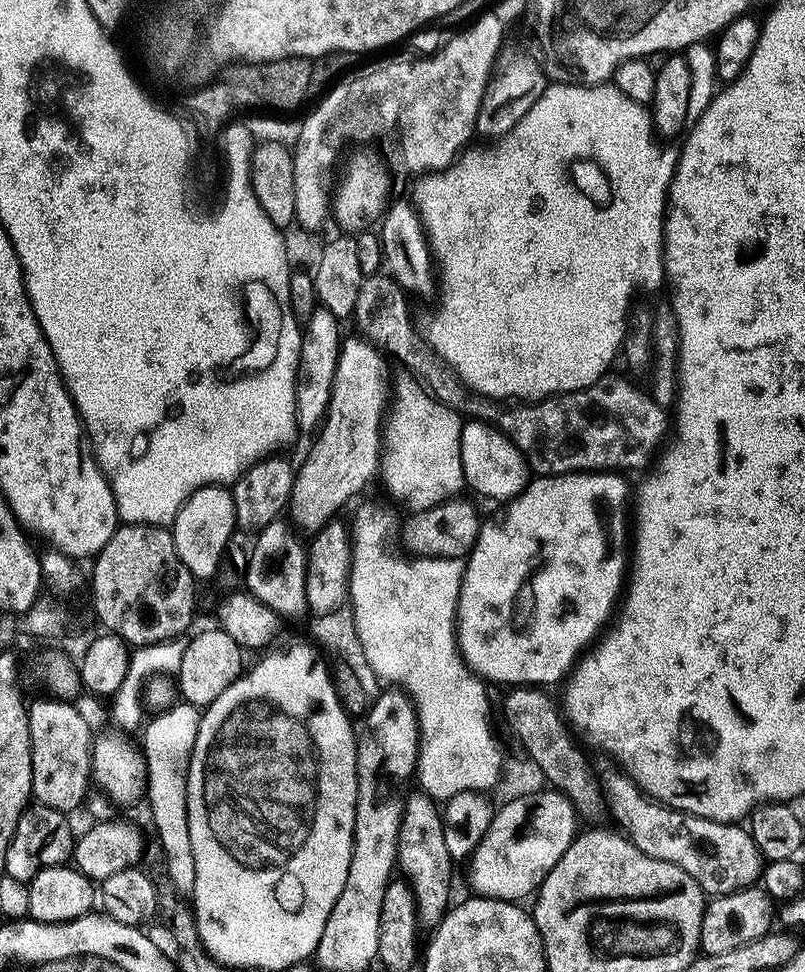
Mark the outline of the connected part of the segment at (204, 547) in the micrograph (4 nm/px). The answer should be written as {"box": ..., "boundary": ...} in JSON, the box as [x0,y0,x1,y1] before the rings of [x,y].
{"box":[170,485,236,580],"boundary":[[[204,485],[184,501],[170,531],[175,552],[195,579],[202,580],[215,574],[223,561],[223,554],[236,530],[236,511],[231,491],[223,485]]]}

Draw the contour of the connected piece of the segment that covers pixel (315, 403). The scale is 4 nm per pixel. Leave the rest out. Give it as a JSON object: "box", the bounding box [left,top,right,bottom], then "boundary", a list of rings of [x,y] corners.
{"box":[296,306,342,437],"boundary":[[[318,306],[303,325],[300,364],[296,368],[296,410],[299,435],[311,437],[317,431],[318,425],[328,411],[328,403],[332,401],[334,374],[338,366],[342,343],[340,324],[341,321],[334,314],[330,314],[330,310]]]}

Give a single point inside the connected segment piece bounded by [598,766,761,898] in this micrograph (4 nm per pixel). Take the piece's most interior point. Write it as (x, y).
(718, 855)

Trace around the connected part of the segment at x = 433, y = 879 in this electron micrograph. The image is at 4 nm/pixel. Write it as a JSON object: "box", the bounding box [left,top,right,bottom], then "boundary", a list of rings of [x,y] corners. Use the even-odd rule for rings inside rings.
{"box":[397,790,454,924],"boundary":[[[414,790],[413,792],[402,808],[397,865],[399,871],[418,872],[414,876],[414,882],[412,881],[418,918],[421,923],[434,924],[443,917],[444,907],[447,905],[442,896],[446,896],[450,892],[450,874],[454,861],[446,849],[443,817],[437,803],[422,791]]]}

